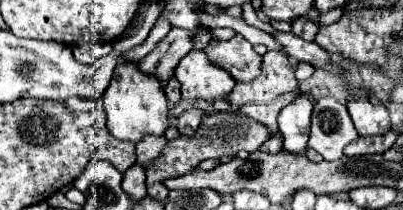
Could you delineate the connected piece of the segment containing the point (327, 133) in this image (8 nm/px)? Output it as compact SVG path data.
M321 98L315 102L309 134L309 146L313 150L317 150L325 160L339 160L343 148L357 138L359 134L351 122L347 106L333 98Z

